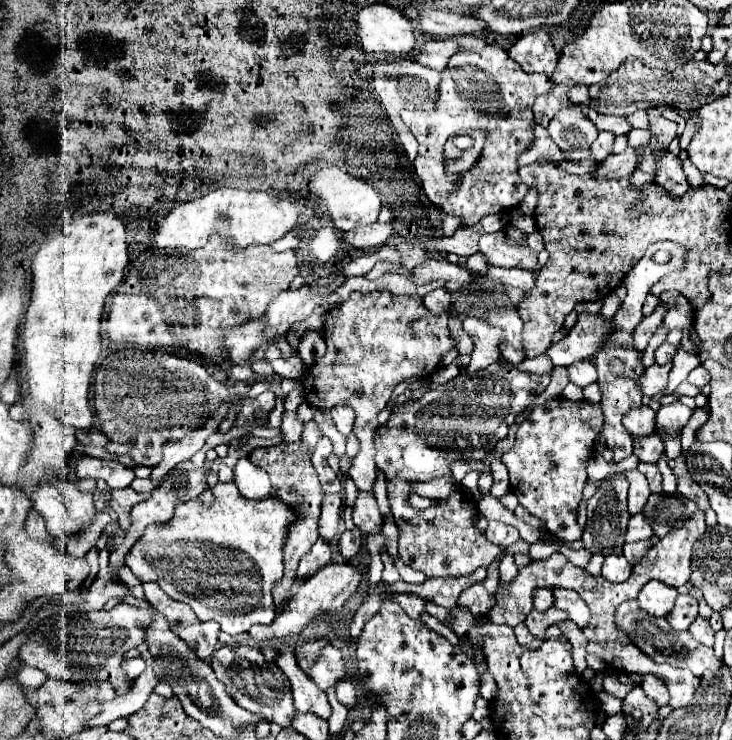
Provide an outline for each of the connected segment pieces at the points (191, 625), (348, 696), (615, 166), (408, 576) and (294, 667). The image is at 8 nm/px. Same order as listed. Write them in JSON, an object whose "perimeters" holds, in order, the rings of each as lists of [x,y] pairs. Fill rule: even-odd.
{"perimeters":[[[[144,583],[143,589],[145,600],[152,605],[149,614],[153,610],[163,614],[171,631],[183,639],[199,659],[209,659],[217,647],[219,625],[199,621],[188,604],[172,599],[156,583]]],[[[341,679],[341,683],[337,683],[337,699],[341,703],[345,703],[349,709],[355,707],[357,703],[357,691],[355,691],[355,685],[347,679]]],[[[629,147],[625,153],[619,153],[619,155],[609,155],[603,165],[593,171],[593,175],[599,177],[599,181],[605,181],[605,179],[625,179],[629,177],[641,163],[641,155],[635,153],[633,147]]],[[[395,559],[395,565],[397,565],[400,579],[407,583],[423,583],[423,581],[427,579],[427,575],[421,575],[419,571],[413,571],[413,569],[401,561],[401,559]]],[[[285,647],[281,649],[281,657],[277,657],[277,667],[281,667],[285,671],[285,675],[291,681],[293,687],[293,699],[295,699],[295,707],[301,713],[313,713],[321,719],[329,719],[331,715],[331,705],[327,701],[325,691],[317,689],[315,683],[311,683],[311,679],[301,671],[301,667],[295,661],[293,649]]]]}

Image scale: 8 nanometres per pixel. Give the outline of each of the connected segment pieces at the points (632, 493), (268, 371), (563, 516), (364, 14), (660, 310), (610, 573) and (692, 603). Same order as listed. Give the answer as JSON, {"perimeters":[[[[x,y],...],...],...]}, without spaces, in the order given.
{"perimeters":[[[[637,469],[627,471],[627,475],[629,475],[629,513],[635,515],[635,513],[643,511],[649,495],[651,495],[651,489],[649,489],[645,475],[639,473]]],[[[263,359],[258,363],[259,364],[252,365],[252,370],[257,378],[265,379],[271,377],[272,375],[275,375],[275,371],[273,371],[273,368],[267,360]]],[[[557,397],[533,407],[529,417],[519,425],[515,445],[501,455],[509,471],[511,491],[517,495],[521,507],[541,519],[545,529],[565,543],[579,541],[583,533],[577,523],[577,511],[587,481],[587,461],[595,451],[601,423],[599,403]]],[[[375,3],[357,13],[359,41],[369,53],[407,55],[415,51],[415,35],[411,19],[397,7]]],[[[661,303],[649,317],[645,317],[645,319],[639,323],[639,327],[637,327],[637,331],[635,331],[637,349],[643,351],[643,349],[649,345],[649,339],[655,335],[655,331],[659,329],[659,325],[663,323],[663,319],[665,319],[667,313],[669,313],[669,305],[667,305],[667,303]]],[[[607,555],[605,563],[603,563],[603,569],[601,569],[601,575],[605,579],[629,577],[629,571],[631,571],[631,565],[623,555]]],[[[679,595],[667,621],[673,629],[685,631],[695,617],[697,617],[697,599],[691,595]]]]}

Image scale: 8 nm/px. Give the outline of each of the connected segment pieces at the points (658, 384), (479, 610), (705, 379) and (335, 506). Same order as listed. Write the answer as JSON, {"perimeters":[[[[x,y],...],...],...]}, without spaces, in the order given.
{"perimeters":[[[[651,365],[645,369],[645,377],[641,379],[641,389],[645,397],[653,397],[663,393],[665,385],[667,385],[667,377],[669,377],[671,365]]],[[[484,582],[477,583],[464,590],[459,599],[457,606],[466,606],[473,615],[487,615],[491,611],[493,603],[493,593],[487,593],[484,589]]],[[[699,365],[699,367],[695,367],[695,369],[689,373],[687,381],[693,383],[693,385],[697,385],[697,387],[705,387],[705,385],[709,385],[709,371],[707,371],[703,365]]],[[[326,494],[323,499],[319,516],[319,537],[333,545],[339,537],[339,523],[343,513],[343,499],[340,494]]]]}

